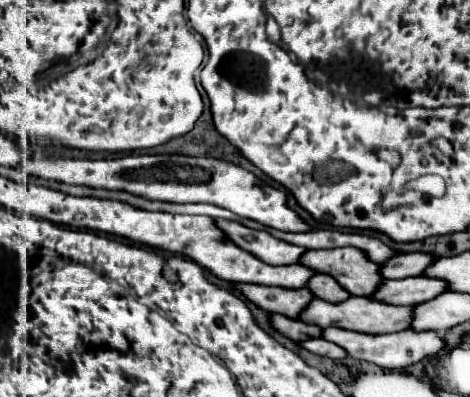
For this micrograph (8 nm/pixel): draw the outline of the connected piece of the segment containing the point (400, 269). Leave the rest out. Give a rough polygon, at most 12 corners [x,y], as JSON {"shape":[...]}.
{"shape":[[402,253],[382,265],[386,279],[416,277],[436,255]]}

